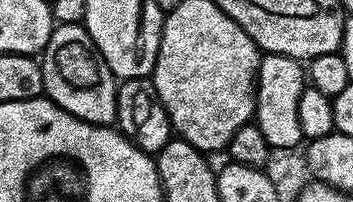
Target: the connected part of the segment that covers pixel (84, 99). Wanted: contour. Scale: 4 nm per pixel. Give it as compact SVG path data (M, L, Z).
M82 23L57 24L50 34L48 45L40 52L40 62L45 98L72 113L72 117L101 127L117 120L118 83Z

